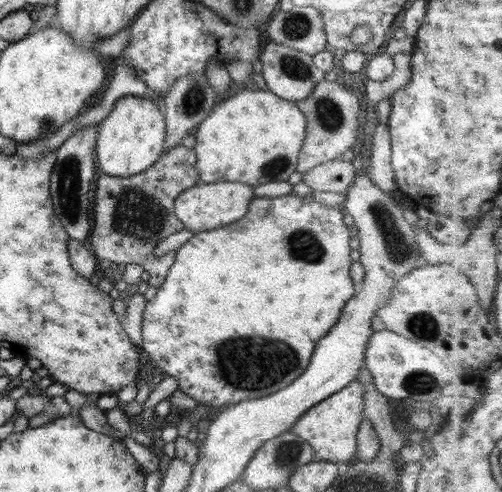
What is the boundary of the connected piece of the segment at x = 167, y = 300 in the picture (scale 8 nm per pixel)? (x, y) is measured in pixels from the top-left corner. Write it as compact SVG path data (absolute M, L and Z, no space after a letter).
M291 192L274 198L254 196L248 212L238 222L230 223L224 228L194 232L192 238L182 244L175 253L175 261L154 298L146 301L141 326L141 348L150 356L149 362L163 370L165 375L176 378L179 389L204 406L228 406L237 404L240 400L259 399L286 388L305 371L316 348L316 341L328 334L337 323L346 302L357 291L349 273L353 261L350 258L352 249L348 241L352 233L353 229L346 227L344 214L340 209L324 206L314 200L312 195L301 197Z

